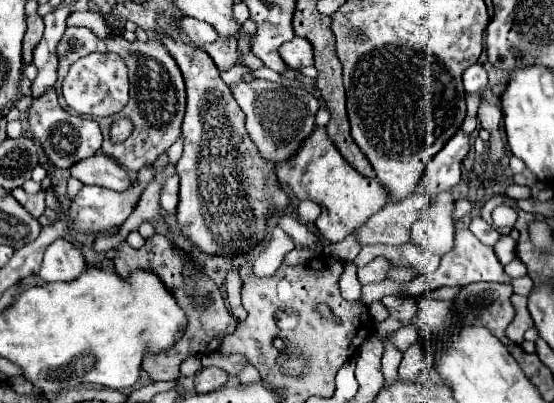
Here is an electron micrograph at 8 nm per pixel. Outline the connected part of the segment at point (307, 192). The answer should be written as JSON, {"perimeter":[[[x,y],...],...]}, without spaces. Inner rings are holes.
{"perimeter":[[[316,127],[310,139],[304,141],[304,147],[300,147],[300,155],[296,155],[288,167],[280,167],[280,183],[290,187],[300,201],[310,199],[324,209],[316,219],[316,227],[330,243],[344,241],[390,201],[390,193],[378,179],[360,175],[354,167],[348,167],[348,163],[340,159],[340,153],[332,147],[332,143],[328,143],[324,127]]]}

